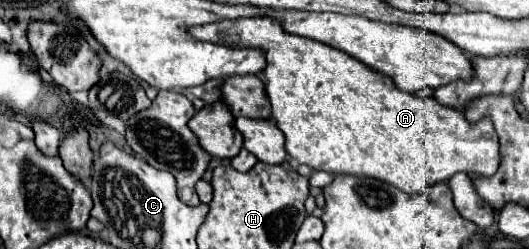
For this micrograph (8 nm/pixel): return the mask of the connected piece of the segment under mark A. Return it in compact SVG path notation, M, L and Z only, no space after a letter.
M251 17L251 19L245 19L245 25L235 25L237 31L223 31L223 37L219 33L219 27L221 23L211 23L211 25L203 25L203 27L195 27L191 29L193 37L197 39L203 39L203 41L213 41L213 43L223 43L223 45L237 45L237 47L259 47L265 51L265 57L267 57L267 67L263 71L263 77L265 77L265 89L267 89L267 95L271 99L271 105L273 105L273 121L277 123L277 127L285 133L285 149L289 153L289 157L297 159L299 163L303 165L309 165L311 169L321 169L321 171L327 171L327 173L351 173L351 175L365 175L365 177L375 177L375 179L381 179L389 185L395 185L397 189L405 191L405 193L421 193L425 191L427 187L435 185L435 183L445 183L449 181L455 173L467 173L469 179L475 177L491 177L499 163L501 163L501 151L499 151L499 137L491 125L491 119L489 117L483 117L481 121L477 123L469 123L465 119L465 115L453 107L443 107L439 105L433 97L431 99L421 99L417 97L415 93L405 93L401 89L397 89L389 77L377 73L377 71L371 71L367 65L363 65L361 61L349 57L347 53L339 51L339 49L333 49L333 47L327 47L319 41L313 41L313 39L307 39L307 37L297 37L297 35L287 35L283 29L281 29L281 23L277 19L271 19L271 17Z

